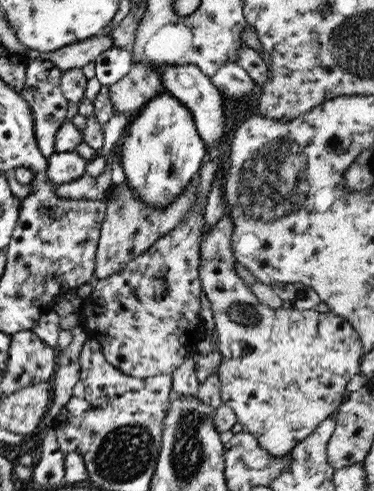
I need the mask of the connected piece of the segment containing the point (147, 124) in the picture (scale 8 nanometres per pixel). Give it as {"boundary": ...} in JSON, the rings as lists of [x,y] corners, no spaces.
{"boundary":[[[170,92],[152,96],[135,114],[127,125],[126,137],[120,145],[120,160],[124,183],[136,195],[136,199],[163,208],[174,201],[176,195],[192,179],[200,168],[207,148],[196,131],[194,120],[187,107]]]}

